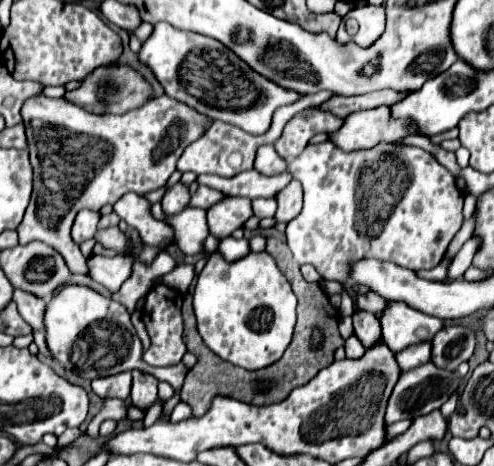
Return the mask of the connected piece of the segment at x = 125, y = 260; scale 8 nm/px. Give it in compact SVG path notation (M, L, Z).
M91 256L89 258L89 276L105 286L109 292L117 292L121 284L131 276L133 258L131 256Z

